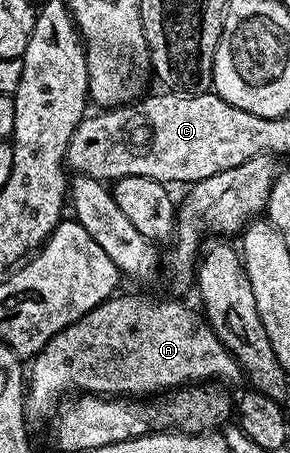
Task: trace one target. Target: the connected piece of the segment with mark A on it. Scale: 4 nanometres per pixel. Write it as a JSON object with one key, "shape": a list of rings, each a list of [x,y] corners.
{"shape":[[[121,295],[80,316],[32,357],[33,365],[27,368],[27,408],[32,415],[52,413],[74,390],[98,396],[149,398],[185,385],[239,376],[236,360],[200,311],[192,312],[177,300]]]}

